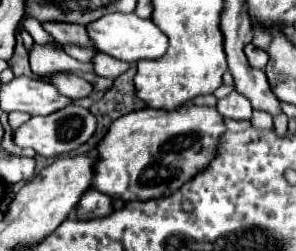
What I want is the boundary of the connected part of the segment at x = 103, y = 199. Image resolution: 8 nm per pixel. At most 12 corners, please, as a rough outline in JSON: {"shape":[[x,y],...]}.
{"shape":[[88,190],[76,206],[80,220],[112,214],[112,198]]}

